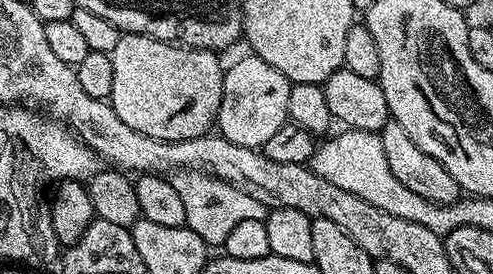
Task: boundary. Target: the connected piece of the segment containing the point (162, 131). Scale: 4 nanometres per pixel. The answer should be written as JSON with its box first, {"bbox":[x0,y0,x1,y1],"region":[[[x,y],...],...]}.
{"bbox":[108,33,224,143],"region":[[[123,33],[109,57],[112,61],[112,93],[108,102],[116,117],[120,117],[128,129],[136,129],[136,133],[144,133],[153,139],[175,143],[200,137],[215,126],[224,74],[224,63],[218,60],[221,58],[215,52],[201,51],[198,47],[179,45],[177,42],[165,43],[153,39],[151,35]]]}

